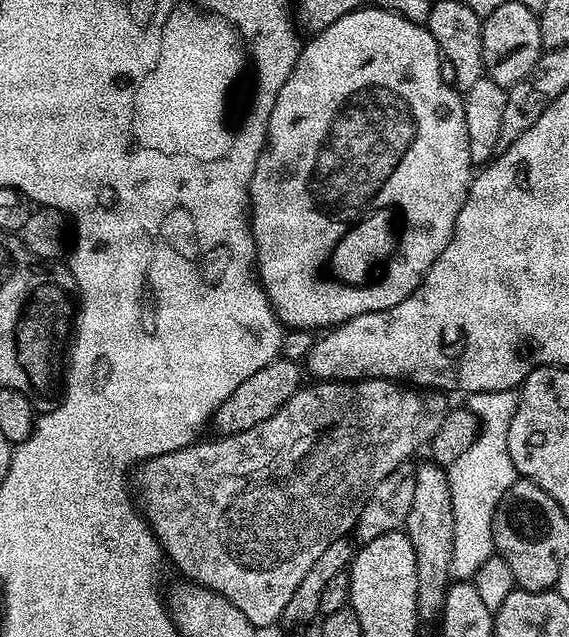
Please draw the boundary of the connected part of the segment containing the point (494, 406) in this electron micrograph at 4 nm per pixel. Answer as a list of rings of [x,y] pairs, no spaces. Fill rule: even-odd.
[[[489,390],[488,392],[472,392],[466,397],[465,407],[479,419],[479,433],[473,442],[473,446],[469,446],[469,450],[465,450],[465,454],[461,454],[461,458],[457,458],[447,468],[447,477],[449,478],[449,494],[453,494],[453,562],[451,563],[451,575],[455,580],[471,580],[474,574],[481,566],[485,566],[485,562],[489,557],[496,555],[495,539],[493,538],[493,518],[497,506],[501,502],[501,498],[509,490],[509,486],[513,486],[517,479],[517,473],[513,466],[513,458],[509,458],[509,422],[513,422],[513,414],[519,405],[519,397],[512,390]]]

